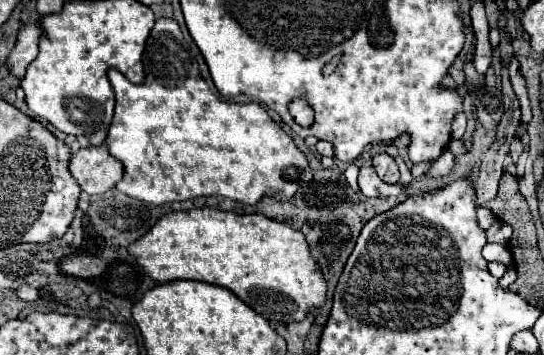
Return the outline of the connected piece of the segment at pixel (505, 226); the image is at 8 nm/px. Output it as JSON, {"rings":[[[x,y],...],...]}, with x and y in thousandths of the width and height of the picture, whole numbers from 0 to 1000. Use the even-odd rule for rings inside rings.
{"rings":[[[914,617],[914,623],[892,651],[892,662],[895,662],[895,679],[899,679],[899,685],[932,690],[936,673],[939,673],[939,662],[943,662],[943,639],[939,639],[939,628]]]}

